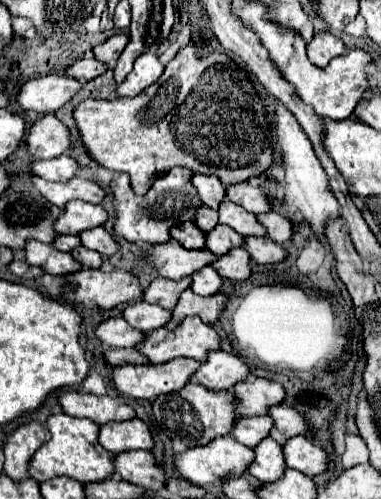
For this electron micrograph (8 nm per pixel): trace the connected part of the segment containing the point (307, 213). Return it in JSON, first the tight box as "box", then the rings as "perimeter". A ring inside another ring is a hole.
{"box":[274,101,338,233],"perimeter":[[[278,101],[276,119],[274,119],[274,131],[278,137],[278,147],[282,149],[282,165],[286,169],[286,181],[280,183],[284,189],[284,201],[290,205],[296,205],[302,219],[310,221],[310,225],[316,229],[316,233],[322,233],[326,219],[334,219],[338,215],[338,201],[334,193],[328,189],[328,177],[312,149],[312,143],[308,141],[306,133],[294,119],[294,115]],[[290,197],[290,199],[288,199]]]}

